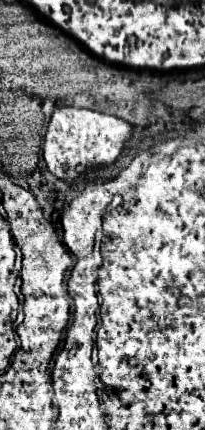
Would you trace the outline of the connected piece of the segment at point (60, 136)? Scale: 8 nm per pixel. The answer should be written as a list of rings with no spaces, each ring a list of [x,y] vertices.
[[[68,101],[66,105],[44,103],[44,117],[46,116],[49,116],[50,125],[46,125],[46,133],[42,137],[42,157],[44,143],[46,167],[58,179],[77,179],[85,173],[86,167],[112,165],[120,157],[122,147],[126,145],[126,141],[130,141],[136,129],[132,123],[116,115],[106,115],[92,109],[78,109],[77,105],[68,105]]]

